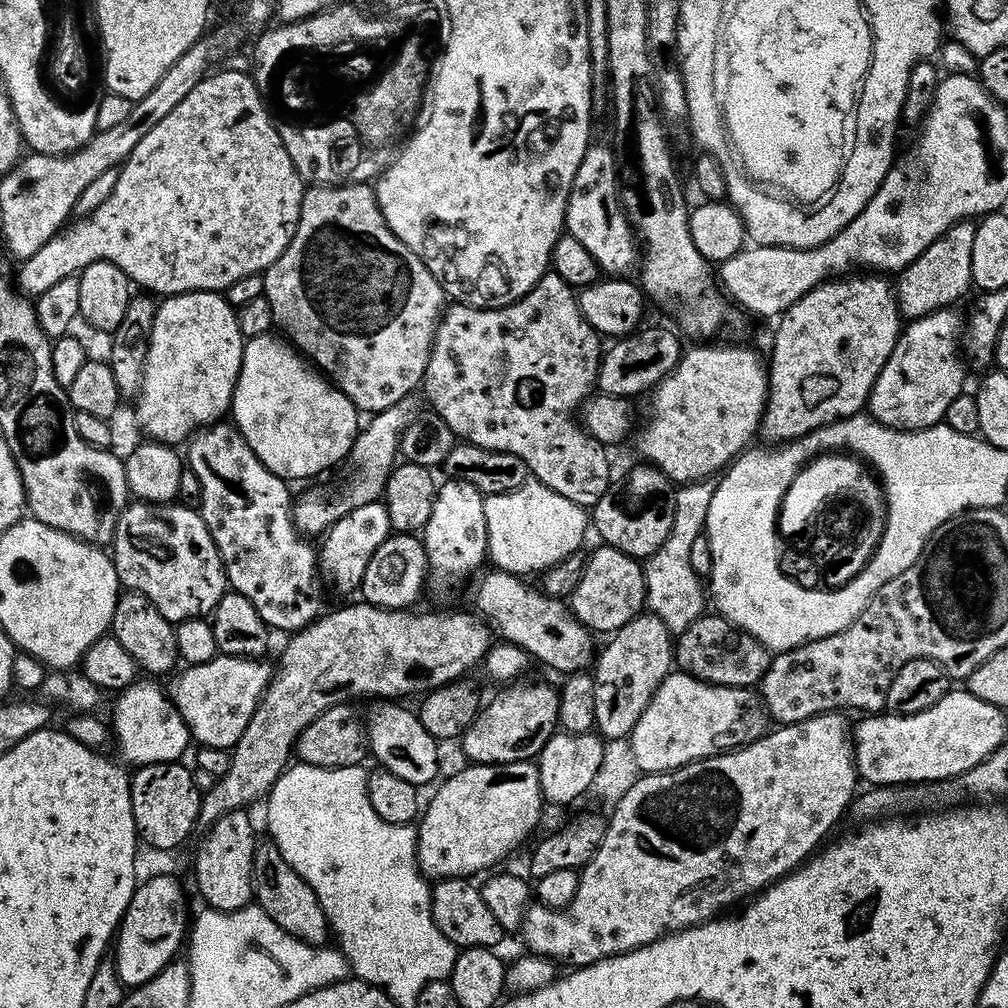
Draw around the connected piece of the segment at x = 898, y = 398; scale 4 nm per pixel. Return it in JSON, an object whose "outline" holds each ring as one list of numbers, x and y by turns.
{"outline":[[939,308,937,312,926,314,917,320,908,320,900,329,900,336,896,340,890,358,886,358,886,366,878,374,868,395,866,405,867,415,888,428,896,428,899,432,917,432,923,428,933,428,941,423,946,409,956,397,963,395,966,372,964,364,958,356,962,348,964,334,964,318,954,308]]}

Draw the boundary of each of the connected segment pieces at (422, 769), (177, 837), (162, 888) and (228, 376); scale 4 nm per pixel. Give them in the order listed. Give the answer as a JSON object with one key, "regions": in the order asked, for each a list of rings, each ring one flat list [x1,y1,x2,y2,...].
{"regions":[[[380,702,369,716,366,716,366,735,371,755,388,772,396,774,417,788,437,779,440,766,439,741,436,741,422,726,419,715,408,708,402,708,398,702]],[[184,762,142,764,131,773,130,806,136,835,152,848,176,848,197,827,202,793,195,786,193,769]],[[152,876,148,881,137,883,134,894,120,920,120,927,114,937,114,959,118,978,124,983,125,989,139,988,140,985,150,982,150,978,157,976,171,960,181,955,186,944,186,937,190,932,190,912,184,901,184,888,172,876]],[[183,292,177,296,169,296,159,301,156,309,156,317,154,318,154,326,150,334,150,350,146,354,146,370,142,378,142,386,140,387,140,395,135,397,136,404,136,420,140,423,140,428,145,432,149,441,157,444,170,444,180,446,191,437,192,433,206,428,210,424,223,421,229,415,232,407,232,395,236,389,236,379,240,373,240,363,242,362,242,354,244,353,245,337,241,336,238,330,238,322,236,321,236,309,224,299,223,295,218,292]]]}

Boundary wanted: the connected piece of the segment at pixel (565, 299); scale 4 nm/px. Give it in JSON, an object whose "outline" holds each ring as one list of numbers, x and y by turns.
{"outline":[[549,270,540,277,540,281,525,296,501,308,475,308,459,302,449,303,436,326,436,336,432,339,432,353,424,371,422,392,428,395,428,400,432,403,431,411,440,416,456,438,491,452,505,452,522,458,522,462,526,462,529,473,535,479,550,486,550,490,558,490,558,494,562,494,562,498,570,498,570,502,588,510,598,502,598,498,602,498,602,494,606,494,606,490,613,483,614,475,612,476,612,468,608,465,608,456,604,453,607,452,605,445,600,444,598,438,594,438,584,429,583,423,577,416,578,409,589,396,593,395,598,384,602,337,599,332,594,330,594,326,590,326,590,322,586,322,576,298,577,293,574,289,557,272]]}

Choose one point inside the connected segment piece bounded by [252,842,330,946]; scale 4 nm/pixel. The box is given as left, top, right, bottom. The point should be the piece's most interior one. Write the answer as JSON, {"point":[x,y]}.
{"point":[277,888]}

